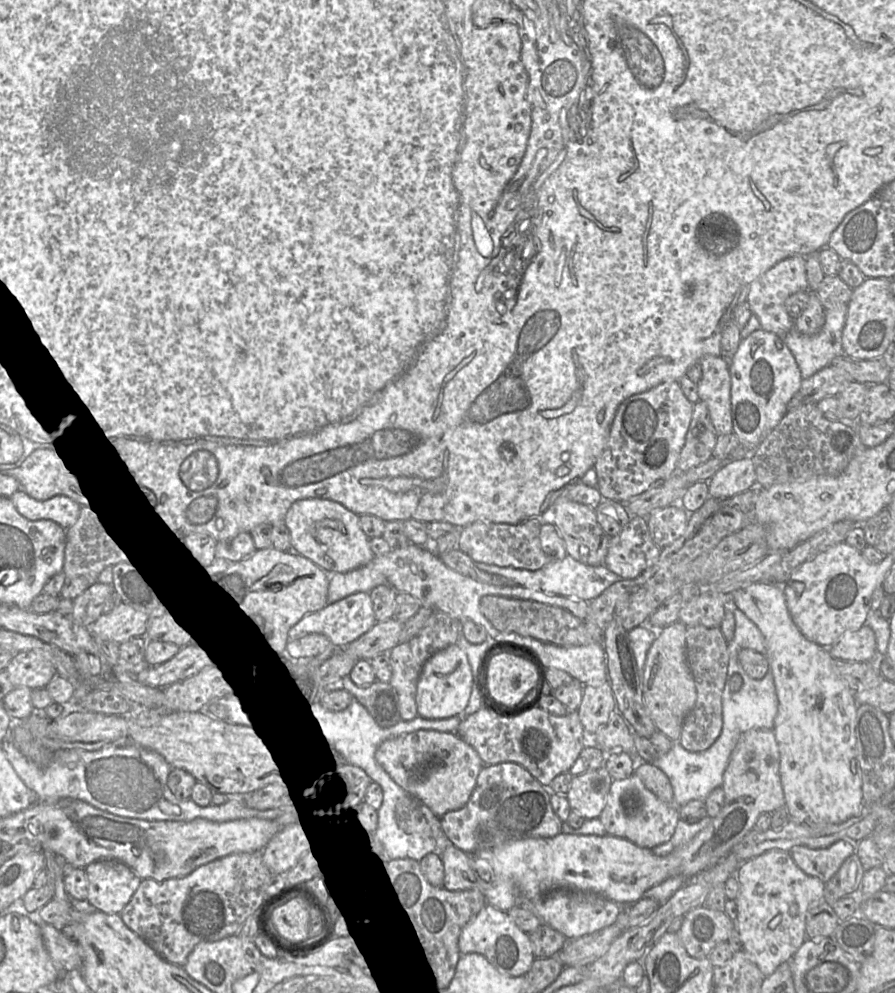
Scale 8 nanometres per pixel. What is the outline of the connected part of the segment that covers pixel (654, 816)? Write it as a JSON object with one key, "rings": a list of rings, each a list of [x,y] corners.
{"rings":[[[632,774],[624,779],[613,779],[599,819],[607,834],[627,839],[639,847],[652,849],[672,838],[681,818],[677,805],[660,800],[636,774]]]}

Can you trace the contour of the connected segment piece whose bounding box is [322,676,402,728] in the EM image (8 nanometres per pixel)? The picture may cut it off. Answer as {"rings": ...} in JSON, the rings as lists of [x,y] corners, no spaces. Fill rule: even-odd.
{"rings":[[[346,676],[328,684],[322,684],[322,694],[336,690],[348,691],[382,728],[389,728],[402,720],[397,691],[389,682],[376,680],[370,686],[361,688]]]}

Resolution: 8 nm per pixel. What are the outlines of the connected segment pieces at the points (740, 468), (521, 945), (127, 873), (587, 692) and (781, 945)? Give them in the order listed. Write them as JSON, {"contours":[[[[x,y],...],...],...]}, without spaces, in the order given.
{"contours":[[[[751,456],[729,462],[708,481],[709,497],[726,499],[757,487]]],[[[488,903],[464,926],[459,936],[458,946],[461,955],[481,954],[499,972],[509,976],[524,976],[530,970],[535,958],[529,934],[520,930],[506,911],[499,910]]],[[[117,860],[95,861],[85,867],[85,872],[88,879],[87,901],[107,914],[120,915],[142,880]]],[[[605,682],[600,686],[584,685],[583,697],[577,712],[583,728],[587,733],[587,745],[588,741],[592,741],[592,736],[595,734],[597,729],[608,721],[610,715],[615,710],[616,700],[609,682]]],[[[773,849],[740,864],[736,871],[739,883],[736,929],[743,951],[765,977],[784,962],[790,962],[806,940],[806,914],[809,906],[823,900],[825,883],[807,875],[794,862],[790,852]]]]}

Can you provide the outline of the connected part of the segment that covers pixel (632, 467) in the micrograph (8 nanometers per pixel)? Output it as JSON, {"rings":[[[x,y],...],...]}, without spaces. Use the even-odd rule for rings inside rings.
{"rings":[[[677,381],[662,382],[625,399],[615,412],[608,442],[594,465],[600,494],[626,503],[674,473],[683,473],[677,472],[677,461],[685,444],[693,407]]]}

